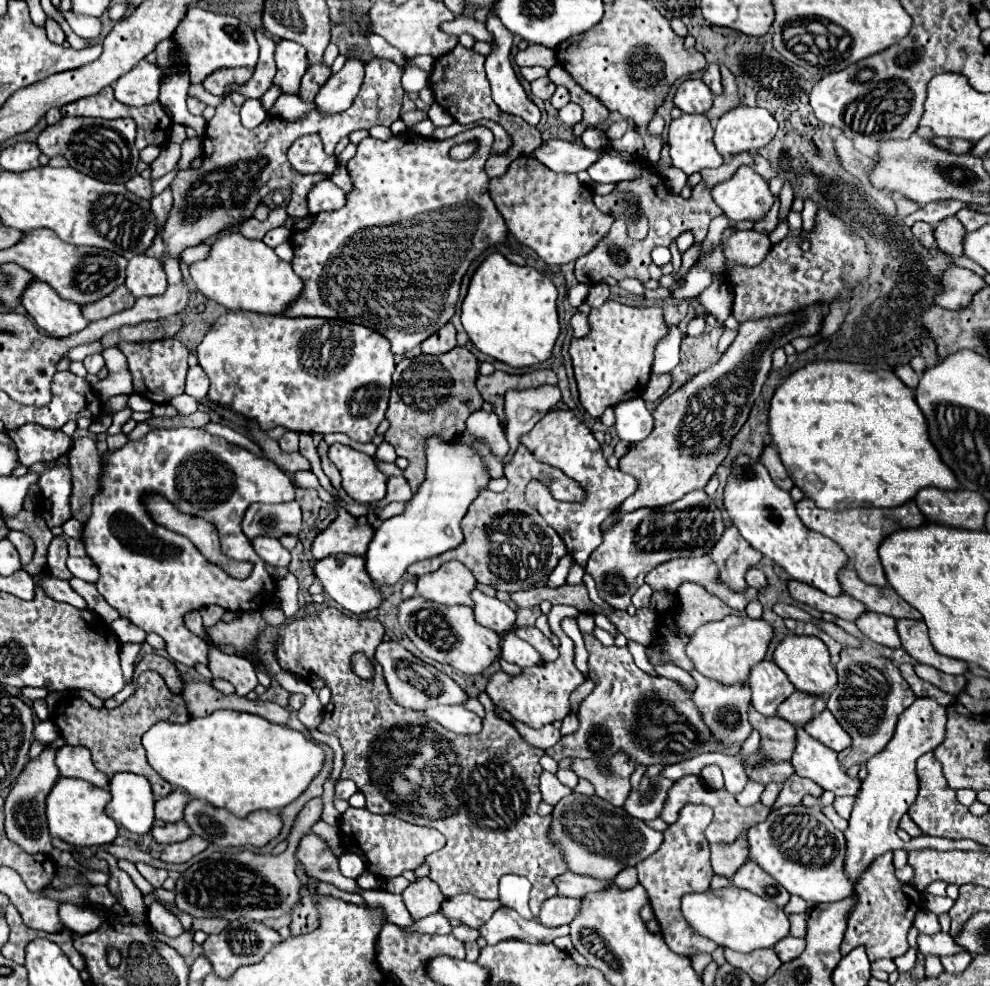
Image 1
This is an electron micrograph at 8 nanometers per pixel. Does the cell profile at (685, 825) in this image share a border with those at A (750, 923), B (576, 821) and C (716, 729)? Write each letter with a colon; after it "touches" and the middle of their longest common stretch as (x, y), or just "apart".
A: touches (687, 922)
B: touches (652, 852)
C: apart

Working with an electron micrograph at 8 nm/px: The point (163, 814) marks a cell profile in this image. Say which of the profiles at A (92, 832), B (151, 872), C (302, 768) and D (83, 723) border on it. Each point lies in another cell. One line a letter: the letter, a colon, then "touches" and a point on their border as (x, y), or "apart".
A: apart
B: apart
C: touches (183, 790)
D: touches (166, 794)

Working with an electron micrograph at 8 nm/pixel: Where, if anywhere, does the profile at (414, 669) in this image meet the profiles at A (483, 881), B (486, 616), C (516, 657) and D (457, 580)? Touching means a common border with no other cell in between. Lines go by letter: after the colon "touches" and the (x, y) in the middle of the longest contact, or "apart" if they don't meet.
A: touches (386, 684)
B: apart
C: apart
D: apart

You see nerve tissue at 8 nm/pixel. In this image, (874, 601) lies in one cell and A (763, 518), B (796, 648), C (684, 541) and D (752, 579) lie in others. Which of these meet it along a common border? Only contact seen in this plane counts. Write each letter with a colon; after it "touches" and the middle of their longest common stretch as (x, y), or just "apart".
A: touches (838, 576)
B: apart
C: apart
D: apart

